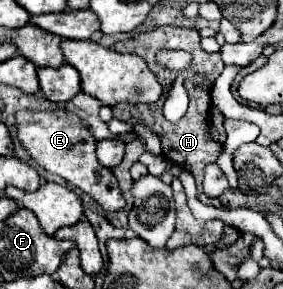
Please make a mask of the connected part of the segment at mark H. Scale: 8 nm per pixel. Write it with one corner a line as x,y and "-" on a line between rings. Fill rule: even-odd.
187,87
187,93
189,93
189,109
187,109
187,113
185,113
177,123
169,123
169,121
163,117
163,113
161,113
161,107
163,107
163,101
165,101
167,93
163,93
163,97
161,97
157,103
149,103
149,105
119,103
117,107
113,107
113,115
115,115
117,119
121,119
123,123
129,123
129,125
133,125
133,123
143,123
143,125
147,125
149,129
153,129
153,131
159,135
159,139
161,139
165,159
171,161
171,163
175,163
175,165
179,165
179,167
183,167
185,171
189,171
189,173
195,177
195,181
197,181
198,199
205,205
223,207
223,203
221,203
218,198
207,197
202,189
204,178
203,169
205,169
205,165
215,163
217,157
219,157
221,151
223,151
219,143
215,143
213,139
209,139
209,125
207,125
209,105
211,105
211,103
209,103
209,95
207,95
205,89
199,91
199,89
195,89
195,87

